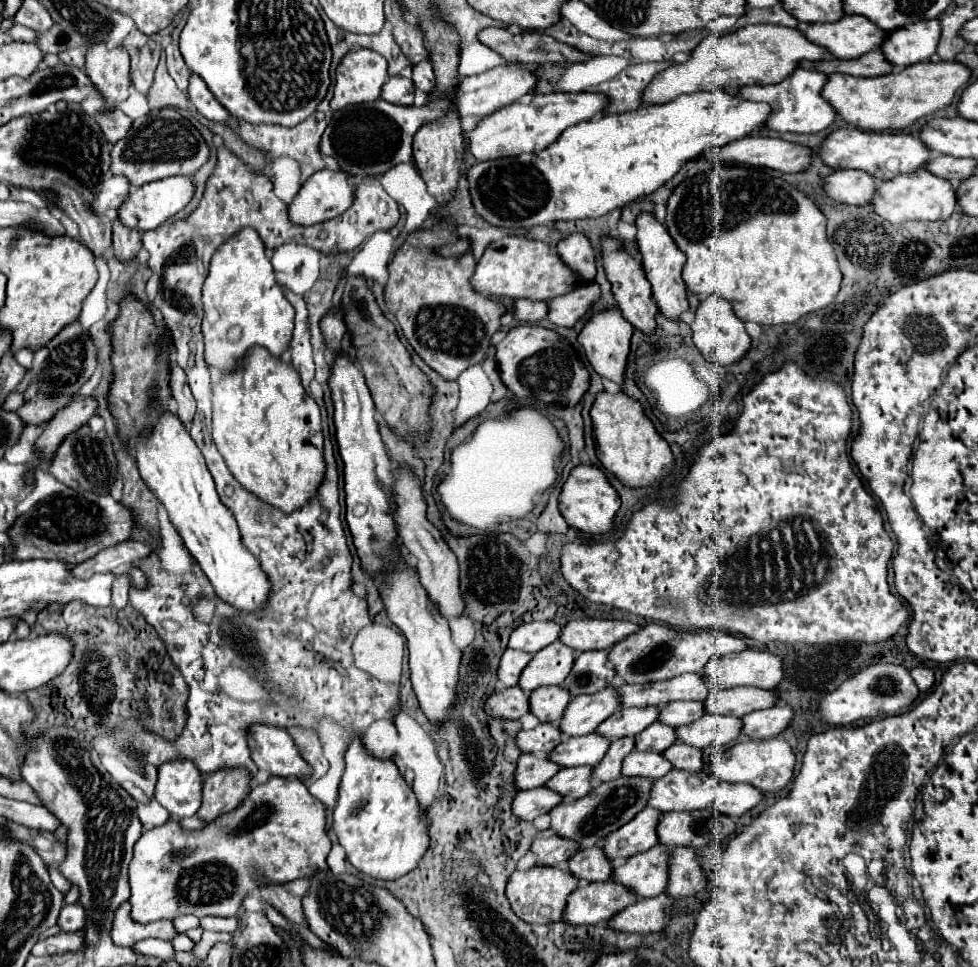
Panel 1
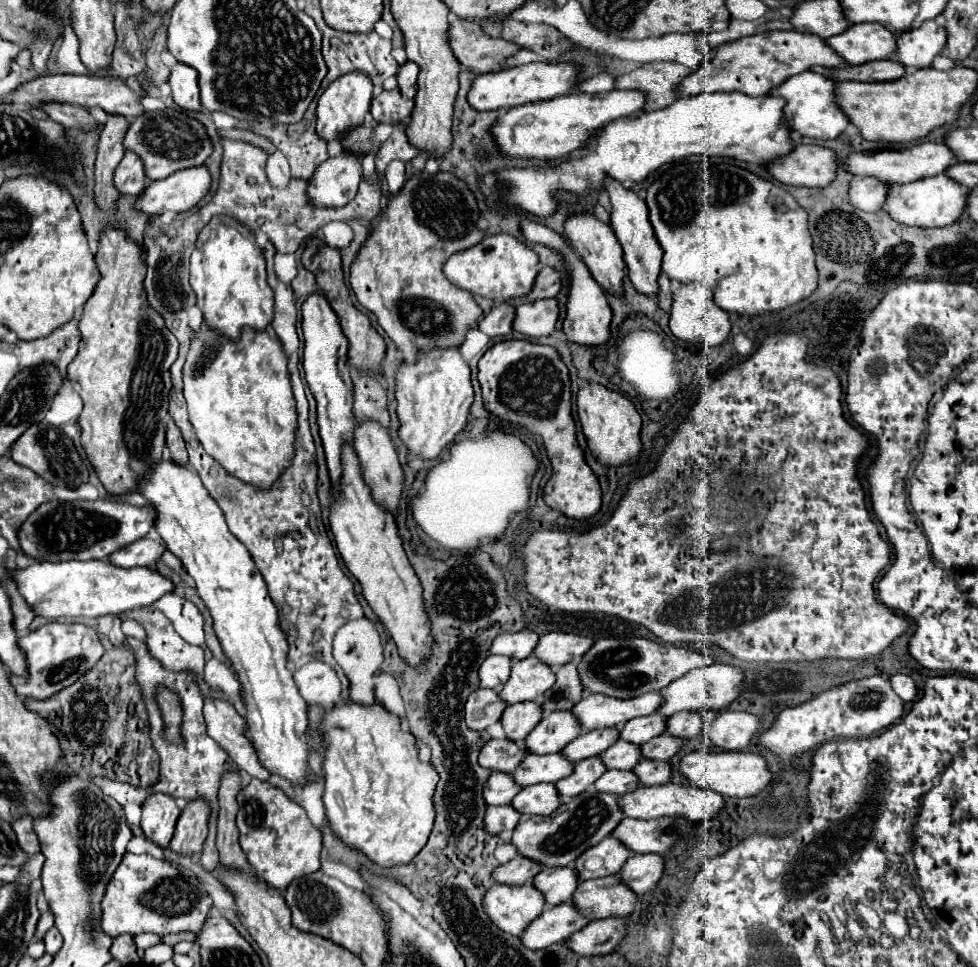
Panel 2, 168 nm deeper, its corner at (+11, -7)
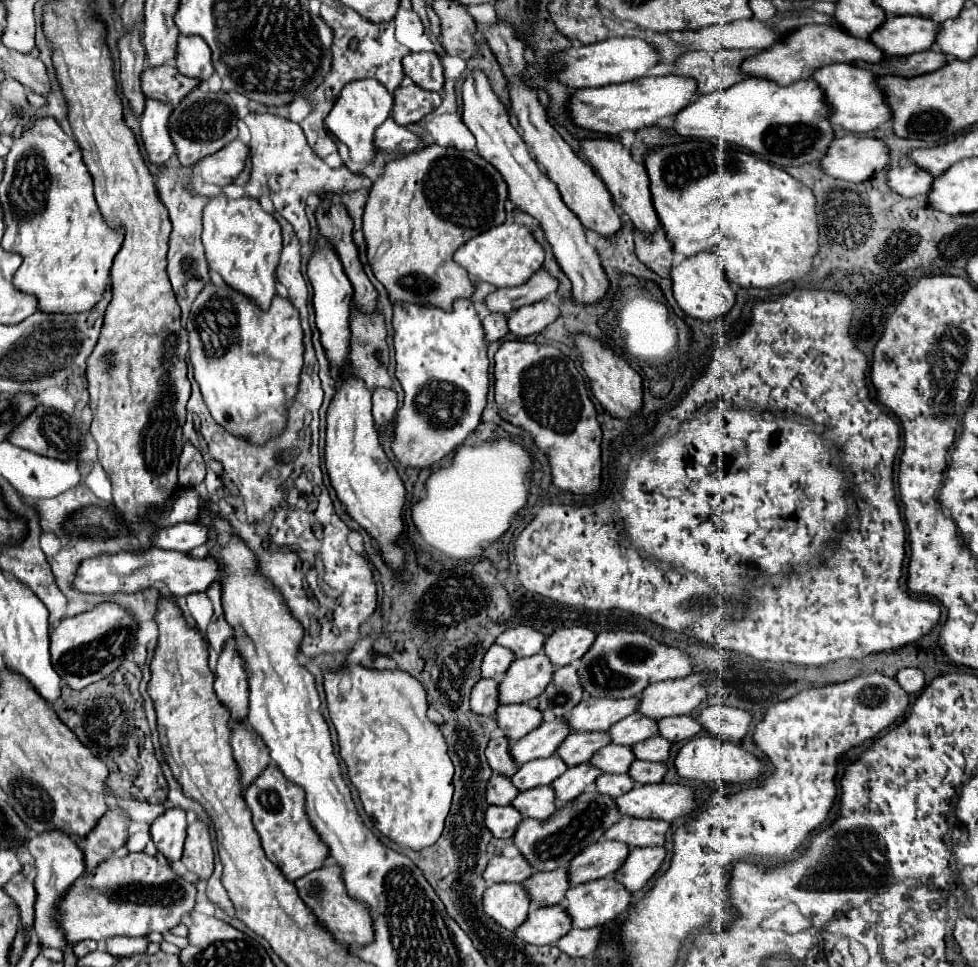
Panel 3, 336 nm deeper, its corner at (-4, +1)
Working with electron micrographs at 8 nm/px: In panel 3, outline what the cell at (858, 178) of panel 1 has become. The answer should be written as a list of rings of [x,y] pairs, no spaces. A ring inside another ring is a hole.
[[[913,163],[905,167],[891,167],[887,175],[889,175],[889,187],[901,197],[917,197],[917,195],[927,197],[935,181],[931,173],[927,173],[925,169],[919,169]]]

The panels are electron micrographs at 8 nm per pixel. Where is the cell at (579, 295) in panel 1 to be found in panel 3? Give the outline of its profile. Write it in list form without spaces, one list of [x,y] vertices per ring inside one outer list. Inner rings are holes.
[[[539,301],[539,303],[525,305],[525,307],[519,307],[513,313],[509,313],[507,327],[513,335],[527,337],[527,335],[535,335],[541,329],[545,329],[549,323],[553,323],[557,319],[557,315],[559,315],[557,305]]]

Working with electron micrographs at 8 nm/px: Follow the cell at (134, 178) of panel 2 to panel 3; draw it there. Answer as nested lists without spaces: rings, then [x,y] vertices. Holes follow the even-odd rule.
[[[147,99],[145,111],[141,115],[141,137],[151,163],[157,167],[175,153],[171,133],[167,133],[167,117],[171,117],[171,109],[173,105],[169,103]]]

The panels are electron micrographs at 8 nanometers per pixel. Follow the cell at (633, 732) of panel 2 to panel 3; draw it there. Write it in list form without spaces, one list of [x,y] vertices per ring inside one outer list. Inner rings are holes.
[[[633,713],[631,717],[625,717],[623,721],[617,721],[607,731],[611,737],[611,743],[617,745],[635,745],[639,741],[645,741],[653,735],[657,735],[657,721],[643,717],[641,713]]]

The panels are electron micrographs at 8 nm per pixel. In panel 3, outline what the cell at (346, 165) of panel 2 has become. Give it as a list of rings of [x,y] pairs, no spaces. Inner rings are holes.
[[[389,117],[375,133],[375,145],[377,149],[385,155],[385,153],[393,153],[403,149],[405,153],[411,153],[413,149],[417,149],[421,145],[421,139],[409,131],[407,127],[401,127],[393,121],[393,117]]]

